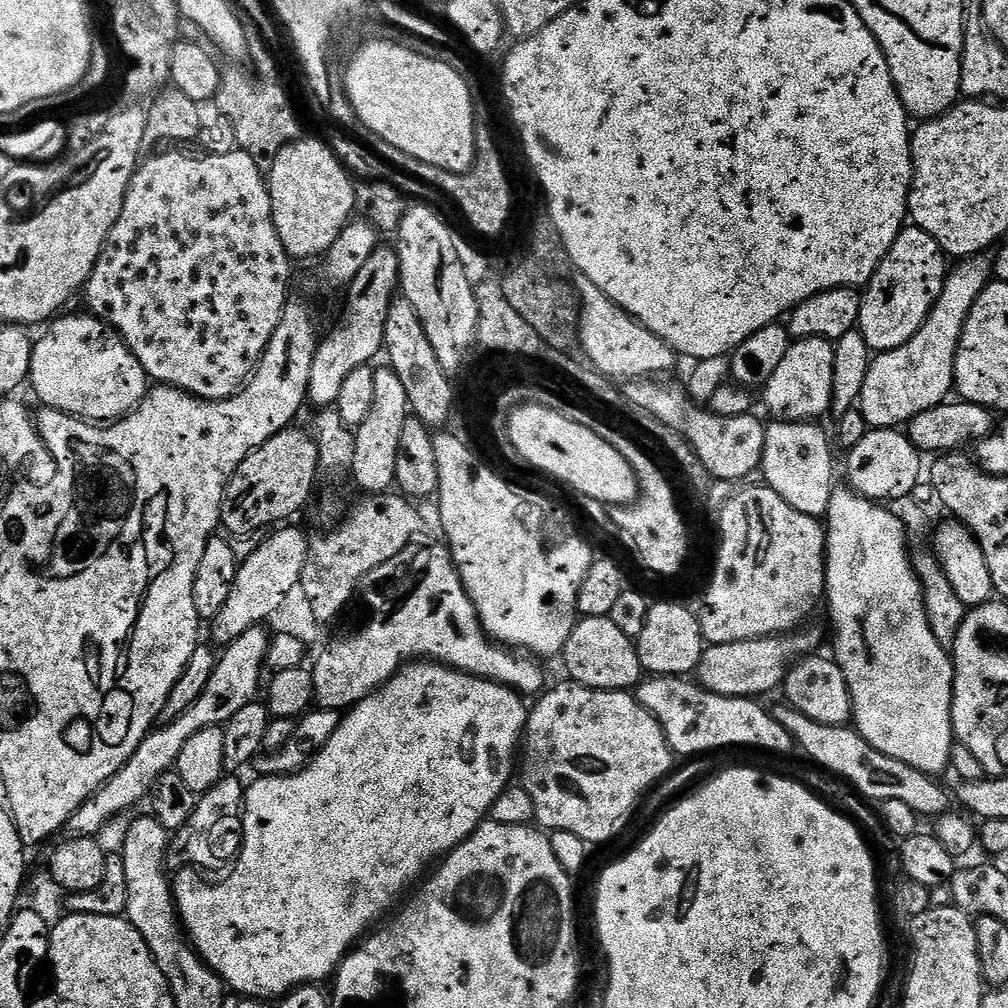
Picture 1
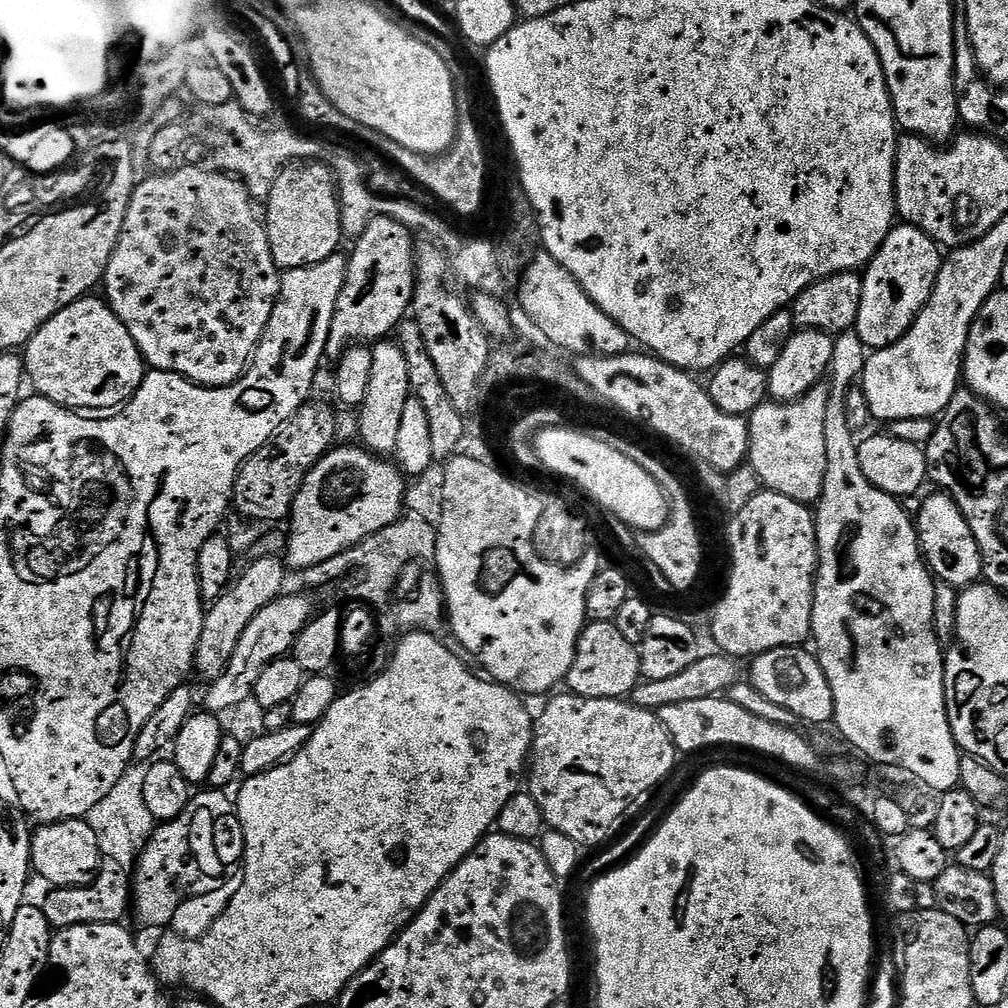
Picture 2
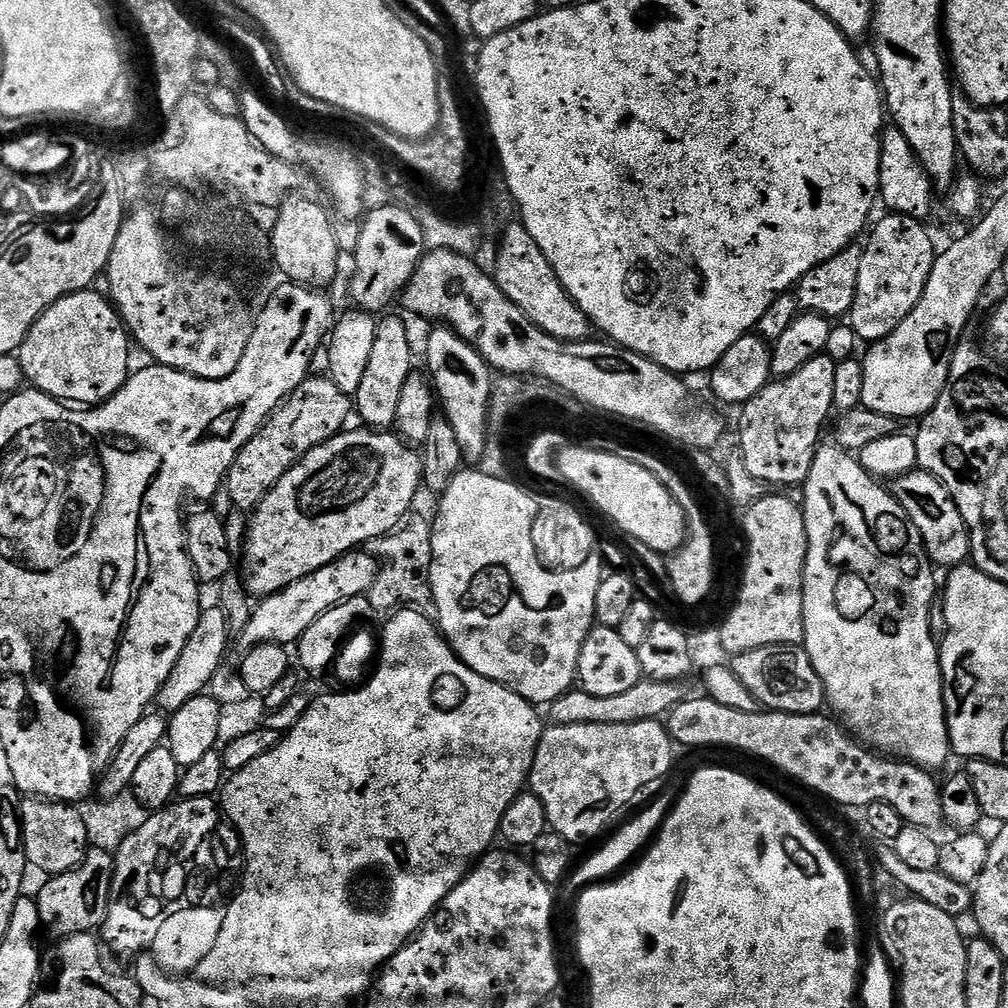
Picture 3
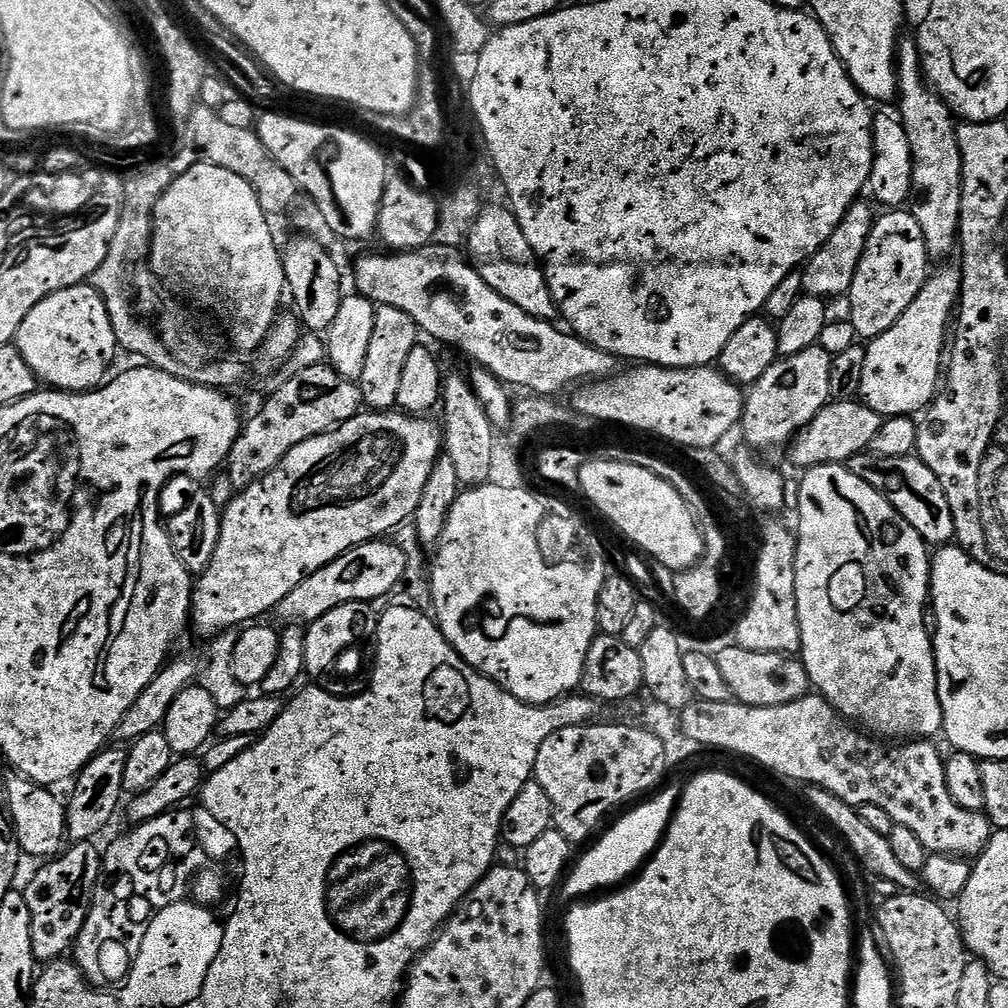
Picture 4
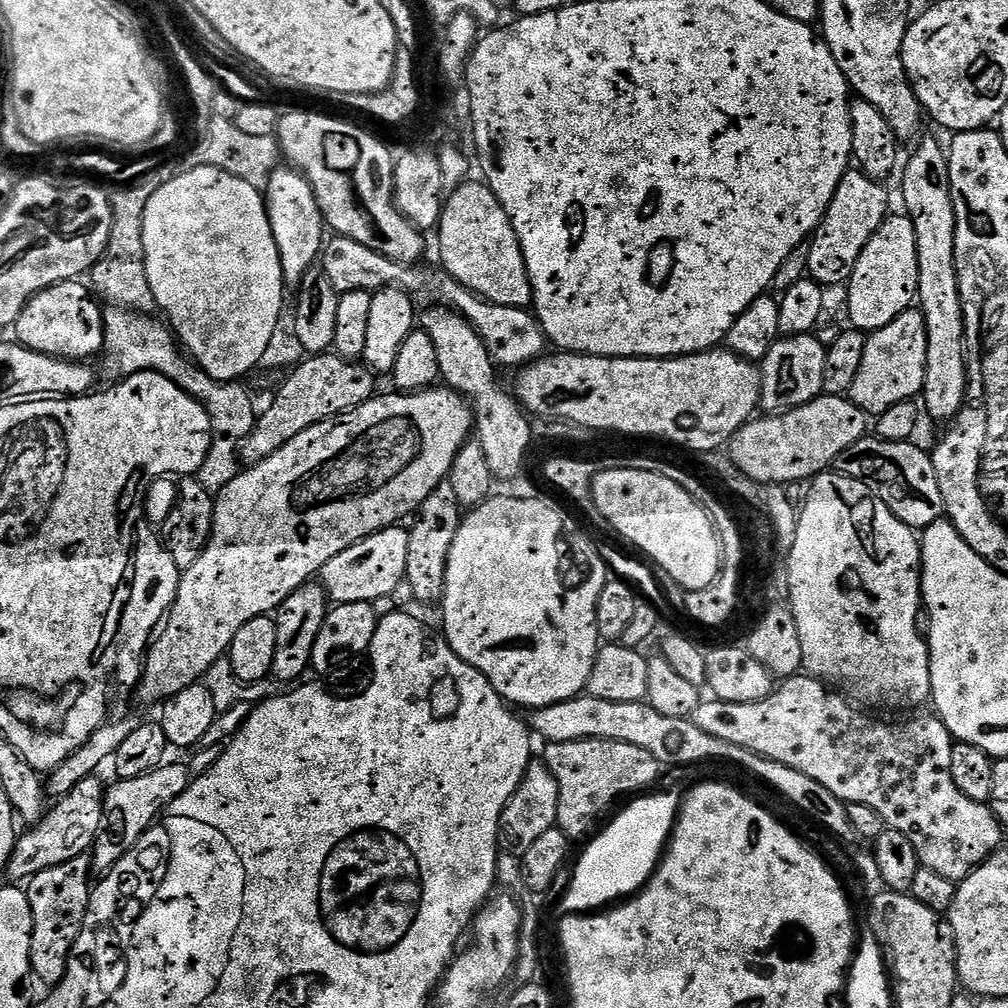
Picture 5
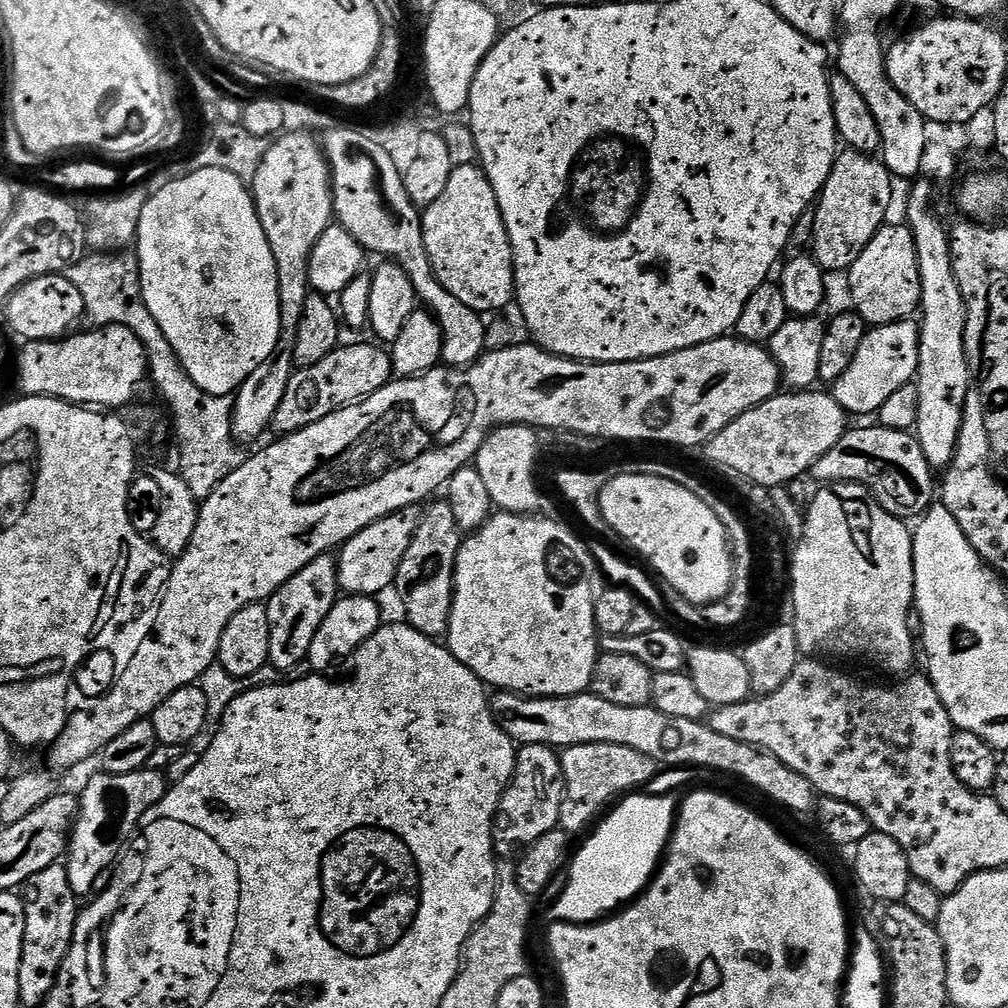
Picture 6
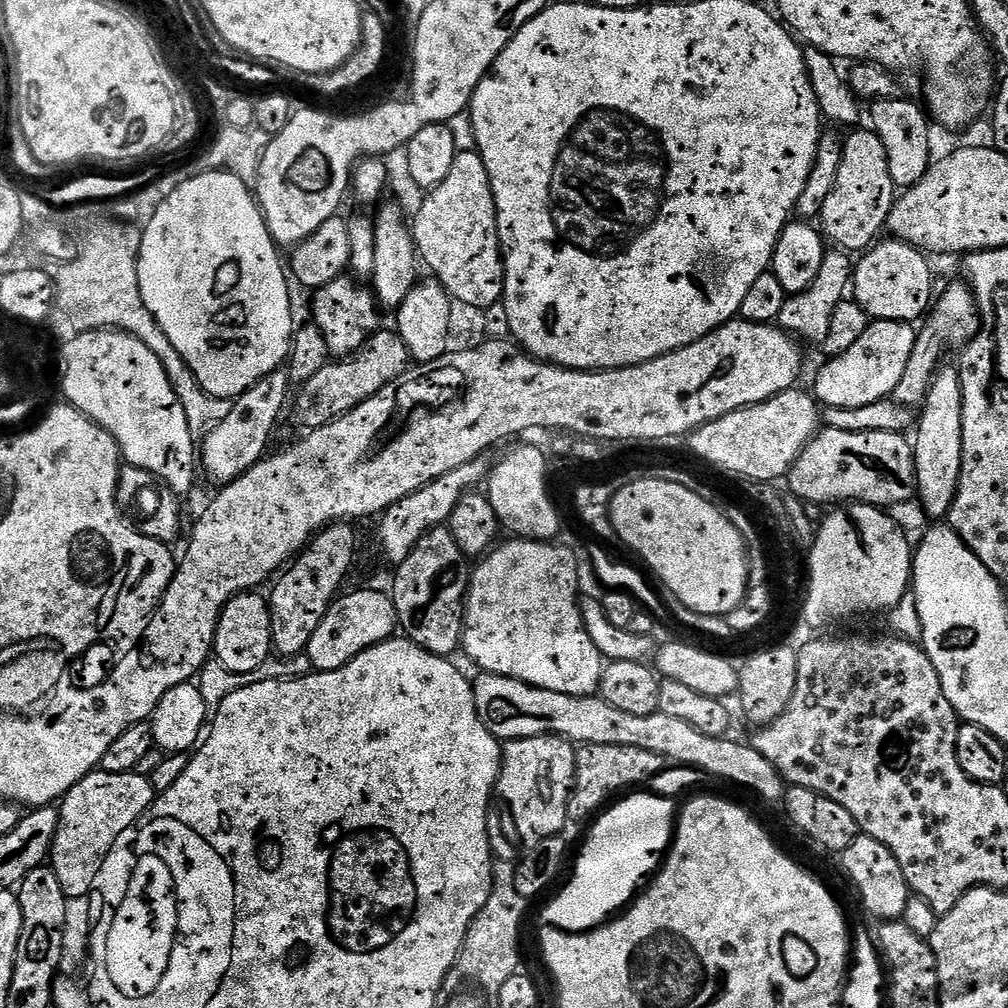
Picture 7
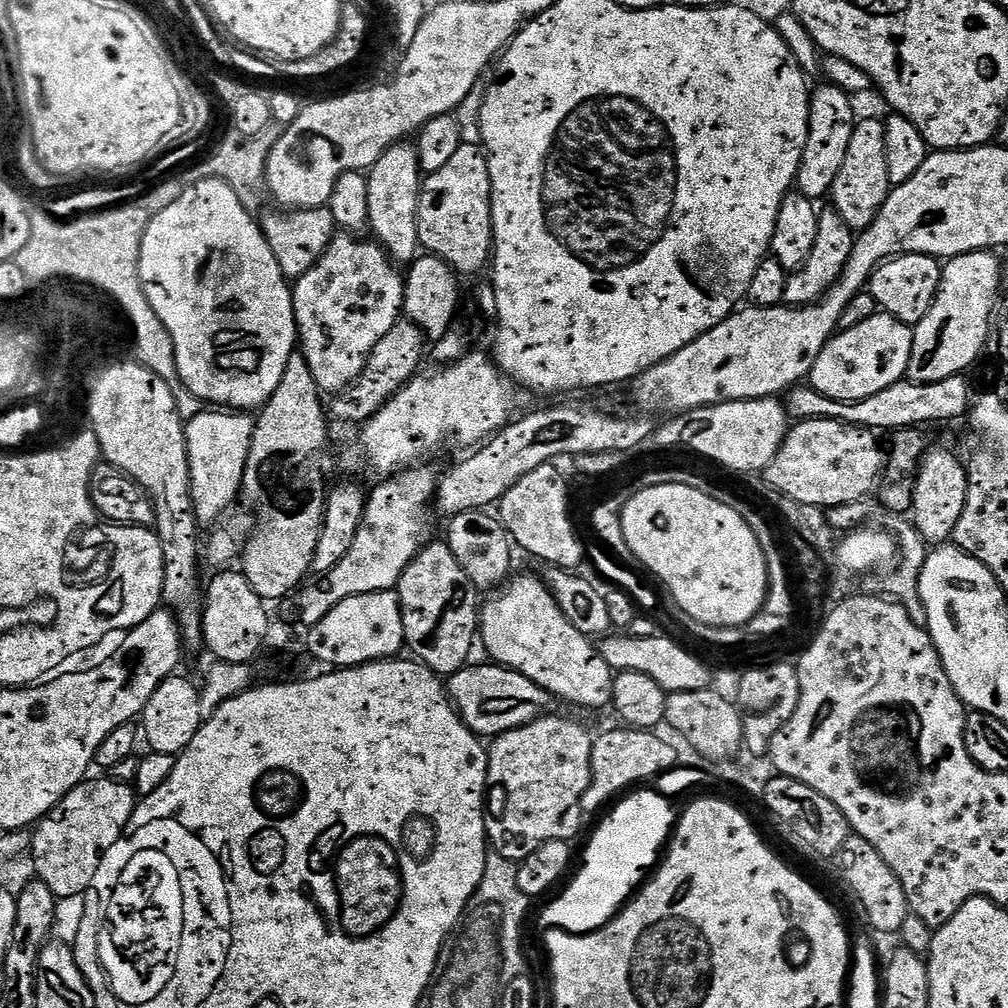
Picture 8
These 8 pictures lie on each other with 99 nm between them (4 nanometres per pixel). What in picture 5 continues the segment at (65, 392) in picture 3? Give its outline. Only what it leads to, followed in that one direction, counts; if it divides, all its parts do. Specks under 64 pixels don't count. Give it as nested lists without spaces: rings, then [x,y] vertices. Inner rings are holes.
[[[79,279],[67,280],[42,289],[29,302],[16,319],[15,332],[15,339],[32,352],[88,362],[104,346],[104,313],[87,283]]]

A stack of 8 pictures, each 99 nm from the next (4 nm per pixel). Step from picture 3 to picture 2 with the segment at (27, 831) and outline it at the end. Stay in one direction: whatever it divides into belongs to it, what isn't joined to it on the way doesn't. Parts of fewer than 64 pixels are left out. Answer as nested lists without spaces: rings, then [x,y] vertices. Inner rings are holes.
[[[84,818],[79,820],[54,820],[39,825],[32,832],[32,867],[52,888],[81,888],[96,877],[102,857],[97,838]]]

